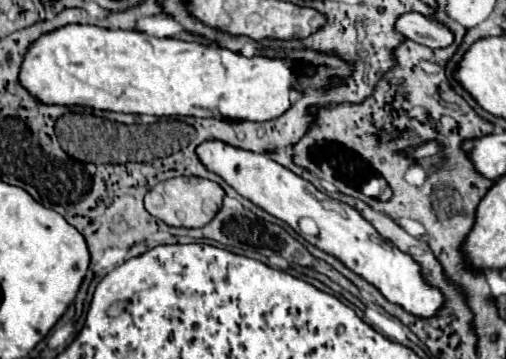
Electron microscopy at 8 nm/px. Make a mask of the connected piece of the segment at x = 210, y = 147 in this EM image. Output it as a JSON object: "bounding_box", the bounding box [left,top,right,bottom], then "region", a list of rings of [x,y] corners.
{"bounding_box":[196,140,444,318],"region":[[[206,140],[198,144],[196,156],[210,172],[224,178],[226,184],[230,184],[240,196],[248,198],[252,204],[266,210],[268,214],[284,220],[296,232],[300,232],[298,222],[302,218],[312,218],[318,226],[318,234],[308,236],[306,240],[318,246],[320,250],[336,256],[344,266],[348,266],[358,276],[374,284],[384,294],[386,300],[400,304],[406,312],[430,318],[444,304],[444,296],[422,280],[420,266],[408,254],[400,252],[394,244],[384,240],[374,230],[374,226],[366,222],[352,206],[338,202],[328,194],[316,190],[310,182],[296,176],[294,172],[280,166],[278,162],[274,162],[268,154],[246,152],[222,140]]]}

